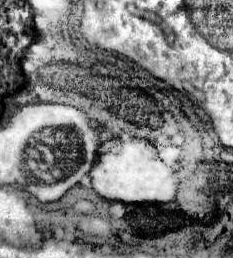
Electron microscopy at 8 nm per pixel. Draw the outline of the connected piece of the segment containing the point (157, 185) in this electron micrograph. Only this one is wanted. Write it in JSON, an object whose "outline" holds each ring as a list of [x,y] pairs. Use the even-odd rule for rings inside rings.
{"outline":[[[119,137],[105,141],[99,147],[97,161],[91,169],[93,189],[111,201],[121,203],[171,203],[179,191],[179,179],[173,167],[159,159],[159,153],[147,139],[141,137]]]}

